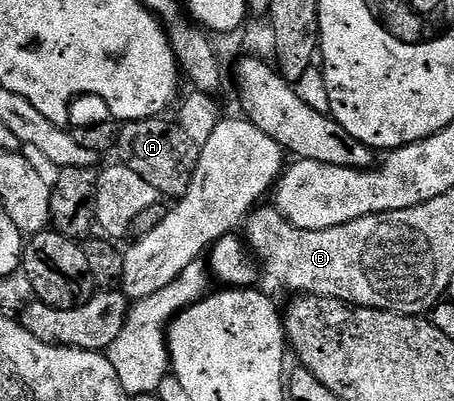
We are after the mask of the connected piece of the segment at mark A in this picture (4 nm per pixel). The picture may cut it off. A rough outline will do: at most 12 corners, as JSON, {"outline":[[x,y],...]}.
{"outline":[[167,119],[126,122],[122,164],[164,198],[187,194],[200,146]]}

